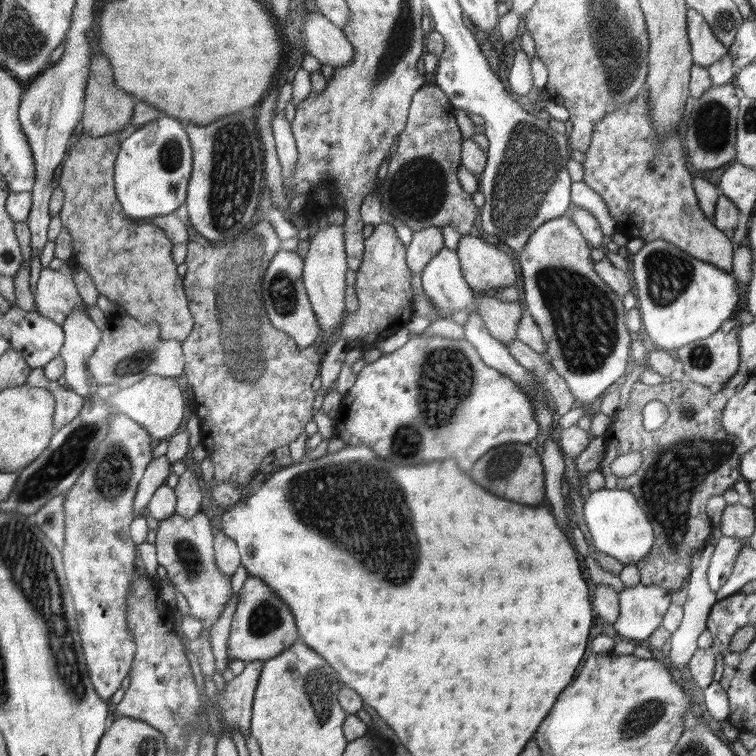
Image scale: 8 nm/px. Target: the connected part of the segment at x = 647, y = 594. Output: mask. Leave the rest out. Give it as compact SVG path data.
M640 583L637 586L625 588L619 593L618 619L607 630L622 635L625 640L647 640L662 625L662 619L664 619L670 604L671 594L658 586L645 586Z

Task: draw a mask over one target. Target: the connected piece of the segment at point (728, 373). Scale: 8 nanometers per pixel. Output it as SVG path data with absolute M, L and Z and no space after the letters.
M720 329L708 338L695 340L676 349L673 354L677 363L682 365L686 379L706 387L710 387L714 383L727 384L730 378L738 372L738 366L740 366L738 334L722 332Z

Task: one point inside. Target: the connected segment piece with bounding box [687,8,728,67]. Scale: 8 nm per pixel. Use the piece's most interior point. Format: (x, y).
(706, 49)

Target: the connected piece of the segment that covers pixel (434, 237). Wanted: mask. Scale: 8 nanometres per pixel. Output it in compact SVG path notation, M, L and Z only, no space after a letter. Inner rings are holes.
M437 226L414 231L406 249L406 262L412 274L421 274L424 267L444 248L444 235Z

